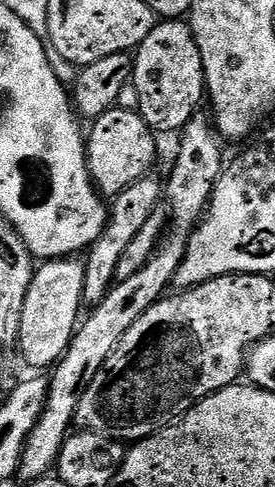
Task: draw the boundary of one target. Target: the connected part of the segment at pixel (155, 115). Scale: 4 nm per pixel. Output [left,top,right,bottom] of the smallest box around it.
[132,18,205,131]

